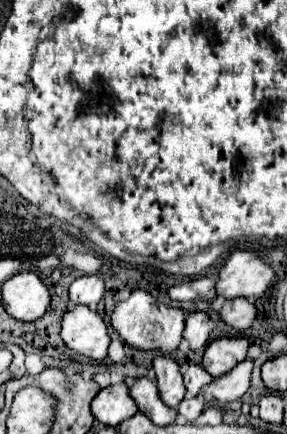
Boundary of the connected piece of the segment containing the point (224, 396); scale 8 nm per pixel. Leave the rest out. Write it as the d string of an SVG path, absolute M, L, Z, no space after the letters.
M244 359L228 375L224 375L224 377L212 381L212 385L204 387L204 391L214 395L214 399L220 401L220 403L230 403L230 401L240 399L248 391L248 387L250 387L252 365L254 365L252 359Z

